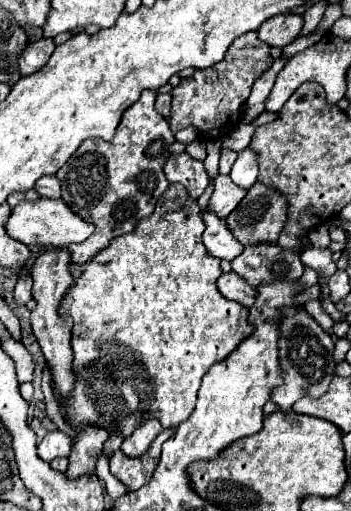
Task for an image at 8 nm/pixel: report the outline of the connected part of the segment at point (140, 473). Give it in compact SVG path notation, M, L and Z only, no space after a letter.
M163 430L163 432L155 438L155 442L151 444L151 448L149 448L143 456L139 456L139 458L127 458L121 450L115 452L115 454L111 456L111 462L109 462L111 474L113 474L119 482L123 482L129 492L135 492L137 488L145 486L145 482L151 480L151 476L153 476L153 472L155 472L155 468L157 468L157 464L159 464L161 444L163 444L173 432L175 432L175 430Z

